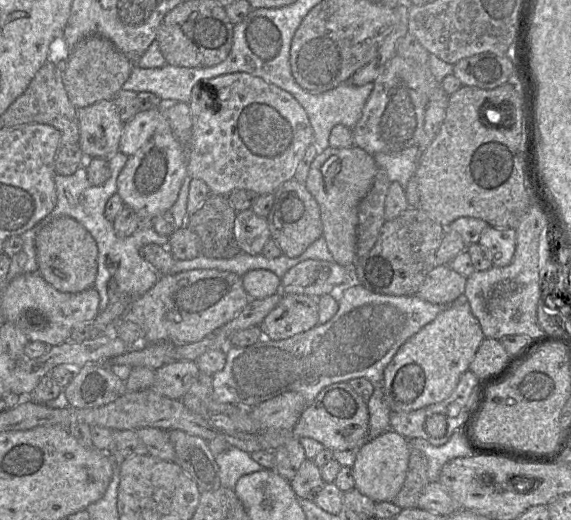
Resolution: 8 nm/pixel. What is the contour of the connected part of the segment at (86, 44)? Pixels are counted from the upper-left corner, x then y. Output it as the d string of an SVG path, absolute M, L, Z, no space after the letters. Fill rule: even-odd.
M90 35L81 39L72 48L63 69L63 82L69 100L77 109L101 100L113 100L129 78L134 64L102 36Z

